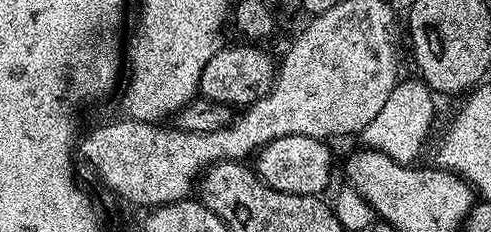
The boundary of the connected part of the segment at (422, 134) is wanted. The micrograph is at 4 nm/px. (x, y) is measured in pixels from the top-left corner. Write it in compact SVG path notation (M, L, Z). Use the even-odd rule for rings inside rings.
M419 79L397 82L394 91L386 99L385 106L378 115L367 124L360 134L361 144L365 148L389 155L400 165L415 162L434 121L434 95L431 89Z

